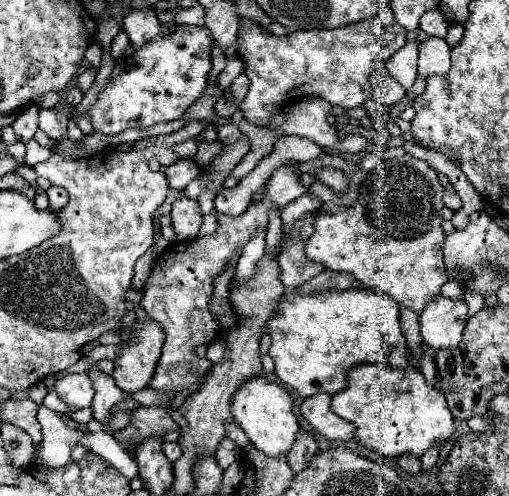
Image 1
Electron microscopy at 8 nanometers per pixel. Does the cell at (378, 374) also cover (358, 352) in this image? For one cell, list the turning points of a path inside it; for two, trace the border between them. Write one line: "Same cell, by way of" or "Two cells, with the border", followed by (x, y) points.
Two cells, with the border (331, 396), (349, 387), (347, 382), (348, 371), (358, 365), (379, 363), (389, 365), (394, 367), (394, 369), (405, 369), (411, 364)

